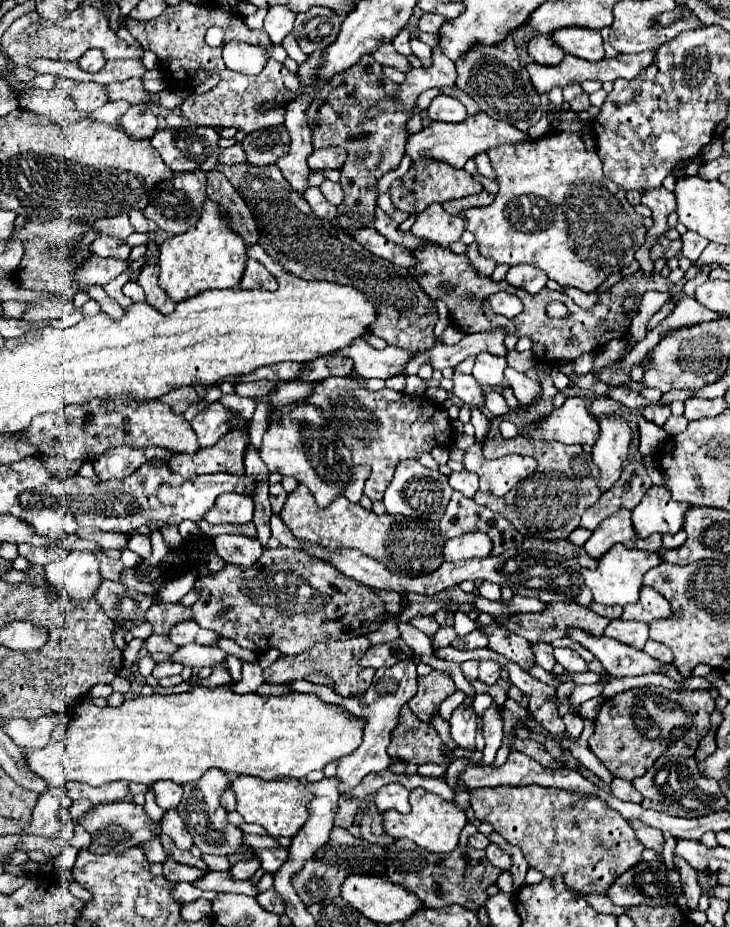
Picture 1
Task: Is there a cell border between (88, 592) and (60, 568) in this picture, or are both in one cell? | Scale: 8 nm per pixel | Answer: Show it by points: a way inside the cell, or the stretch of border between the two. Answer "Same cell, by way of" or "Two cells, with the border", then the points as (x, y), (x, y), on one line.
Same cell, by way of (72, 581)

